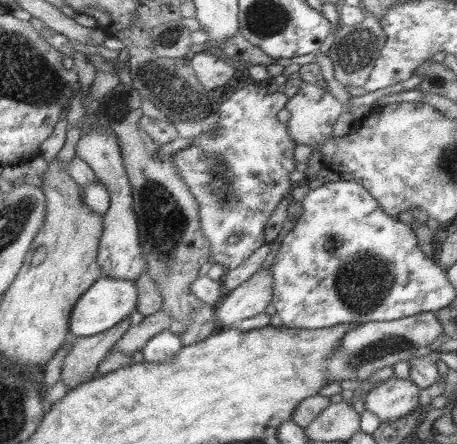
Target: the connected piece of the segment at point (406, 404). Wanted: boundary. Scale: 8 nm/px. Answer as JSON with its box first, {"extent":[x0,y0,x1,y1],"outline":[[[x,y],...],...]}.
{"extent":[363,375,421,421],"outline":[[[394,375],[388,380],[376,384],[372,390],[363,396],[363,401],[365,409],[374,412],[381,421],[393,421],[401,419],[418,408],[420,391],[421,388],[416,386],[409,378],[398,378]]]}

